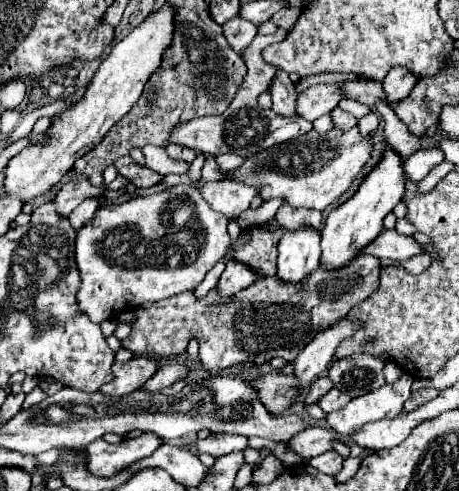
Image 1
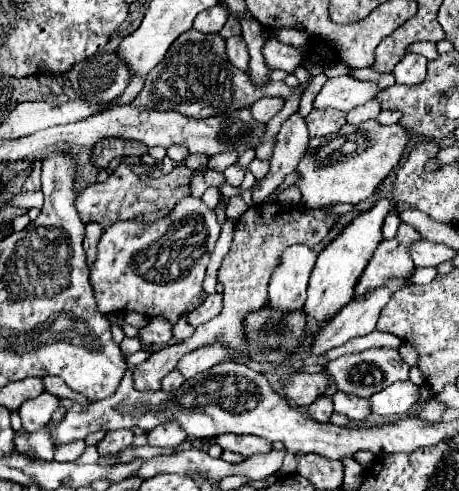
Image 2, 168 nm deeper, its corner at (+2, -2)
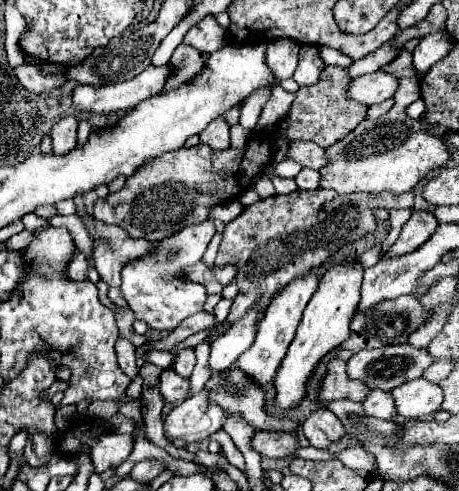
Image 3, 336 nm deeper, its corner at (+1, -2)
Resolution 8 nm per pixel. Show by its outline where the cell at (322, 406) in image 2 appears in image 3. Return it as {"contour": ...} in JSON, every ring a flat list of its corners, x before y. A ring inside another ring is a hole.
{"contour":[[327,408,313,412,305,424,303,424,303,434,309,440,309,444,313,448,325,450,329,448,333,442,341,440,345,436,345,428,339,422,337,416,333,416,333,412,329,412]]}

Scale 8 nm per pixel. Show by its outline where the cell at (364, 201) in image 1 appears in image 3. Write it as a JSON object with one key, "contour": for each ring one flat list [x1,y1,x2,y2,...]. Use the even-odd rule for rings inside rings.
{"contour":[[351,260,351,262,335,264,321,278,317,292,313,294,313,298,309,300,309,304,303,312,303,320,297,328,295,340,291,342,289,352,287,352,285,360,281,362,281,368,277,370,277,376,275,376,273,404,281,412,295,410,301,404,301,400,307,394,305,390,307,390,307,384,313,376,313,370,317,368,321,358,325,354,329,354,331,350,335,350,337,346,341,346,349,338,349,322,351,322,351,316,359,304,361,276,363,276,363,268,355,260]]}

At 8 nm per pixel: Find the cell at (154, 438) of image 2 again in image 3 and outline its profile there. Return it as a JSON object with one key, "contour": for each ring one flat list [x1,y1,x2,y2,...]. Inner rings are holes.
{"contour":[[203,388,191,396,181,408,173,408,165,418,167,440,185,440,187,444,199,442,223,428,225,410,209,400,209,390]]}

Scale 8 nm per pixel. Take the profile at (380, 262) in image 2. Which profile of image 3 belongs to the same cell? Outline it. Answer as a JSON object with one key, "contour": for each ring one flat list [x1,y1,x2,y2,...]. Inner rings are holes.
{"contour":[[415,210,411,214,411,218,403,224,403,230,401,230,397,242,385,256,401,256,405,252,417,250,417,246,421,246,425,240,429,240,429,236,435,232,437,226,439,226,439,222,433,216,433,212]]}

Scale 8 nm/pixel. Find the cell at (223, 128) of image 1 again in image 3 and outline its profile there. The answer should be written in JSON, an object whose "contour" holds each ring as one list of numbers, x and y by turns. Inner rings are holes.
{"contour":[[223,118,213,120,213,124,209,124,209,128,205,128,205,132,201,132,199,138,213,150,225,150,229,146,229,124]]}

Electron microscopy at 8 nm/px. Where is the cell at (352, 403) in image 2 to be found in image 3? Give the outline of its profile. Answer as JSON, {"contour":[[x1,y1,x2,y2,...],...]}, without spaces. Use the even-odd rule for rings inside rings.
{"contour":[[373,390,365,398,363,404,365,404,365,412,369,412,369,416,373,416,373,418,387,418,387,420,397,418,395,402,393,402,393,396,389,392]]}

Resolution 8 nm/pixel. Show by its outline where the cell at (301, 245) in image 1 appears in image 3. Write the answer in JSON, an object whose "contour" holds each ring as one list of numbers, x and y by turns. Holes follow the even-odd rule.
{"contour":[[307,272,303,278,297,278,293,280,281,294,275,296,275,300,271,302,271,306,267,308,267,314,265,318,261,320,259,324,259,334,257,334,257,340,255,344,241,356,237,358,235,366,245,372,255,384,259,386,267,386,273,382,275,374,277,374,277,368,281,364,281,360,285,358,287,354,287,348,291,344,291,340,295,338,295,332,297,332,297,326,301,322,301,316,303,316,303,310,309,302,309,298,315,294,317,290,317,284,319,284,319,278,315,276,315,272]]}

